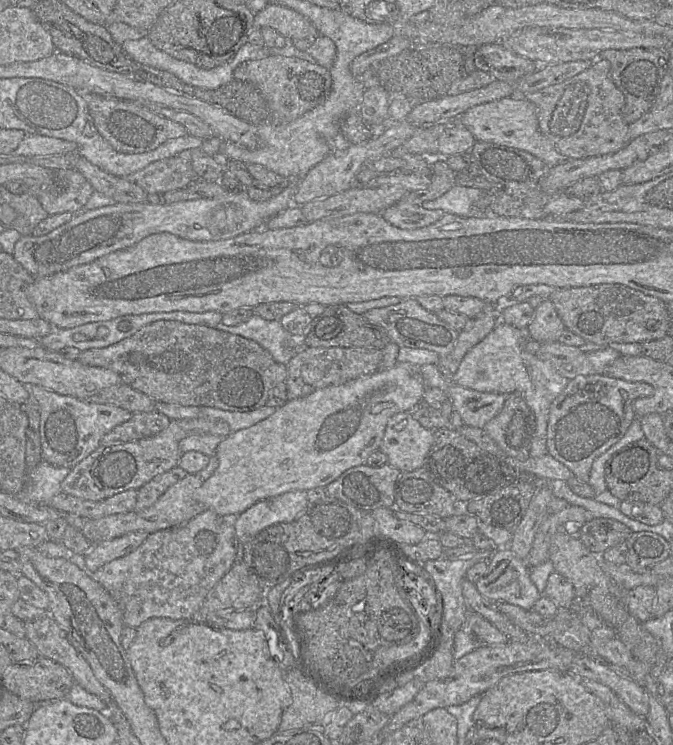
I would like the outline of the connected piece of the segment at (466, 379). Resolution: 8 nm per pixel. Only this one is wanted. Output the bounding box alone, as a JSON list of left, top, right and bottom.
[453,309,570,457]

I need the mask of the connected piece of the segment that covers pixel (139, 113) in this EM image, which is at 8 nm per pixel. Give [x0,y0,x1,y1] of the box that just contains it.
[85,95,188,153]

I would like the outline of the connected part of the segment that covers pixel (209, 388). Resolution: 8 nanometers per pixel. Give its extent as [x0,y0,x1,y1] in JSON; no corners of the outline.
[80,320,274,412]

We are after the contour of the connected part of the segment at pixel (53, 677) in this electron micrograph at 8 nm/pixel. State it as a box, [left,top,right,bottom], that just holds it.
[3,657,75,702]

